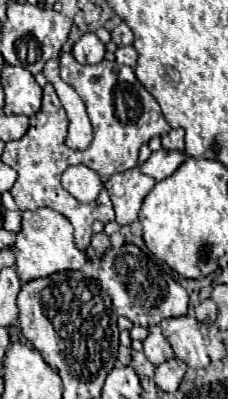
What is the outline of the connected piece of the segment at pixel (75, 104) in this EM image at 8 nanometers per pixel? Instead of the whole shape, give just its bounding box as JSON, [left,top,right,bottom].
[44,59,92,149]

